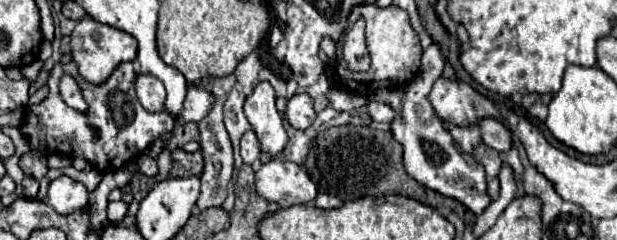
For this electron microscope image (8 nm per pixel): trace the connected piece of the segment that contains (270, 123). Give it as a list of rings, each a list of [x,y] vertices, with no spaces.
[[[261,81],[259,85],[255,85],[253,93],[245,99],[243,109],[247,121],[257,133],[263,153],[277,157],[287,143],[287,133],[283,129],[283,119],[275,109],[275,91],[269,81]]]

